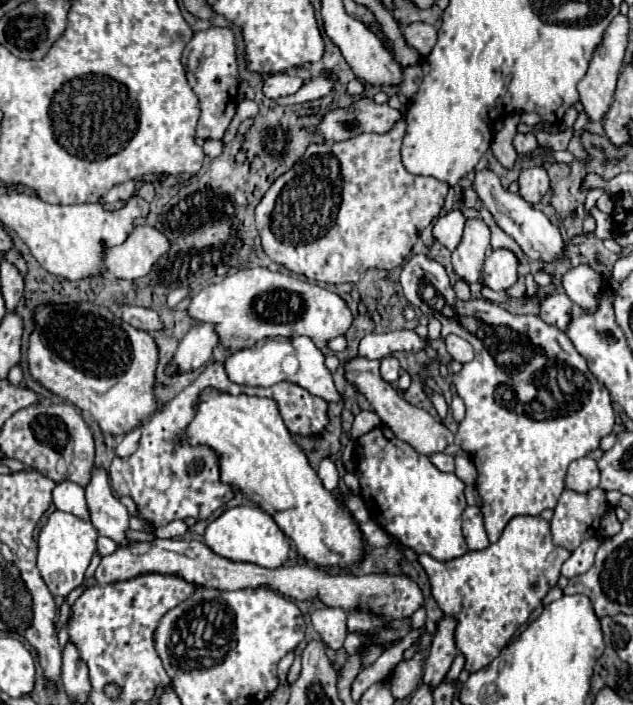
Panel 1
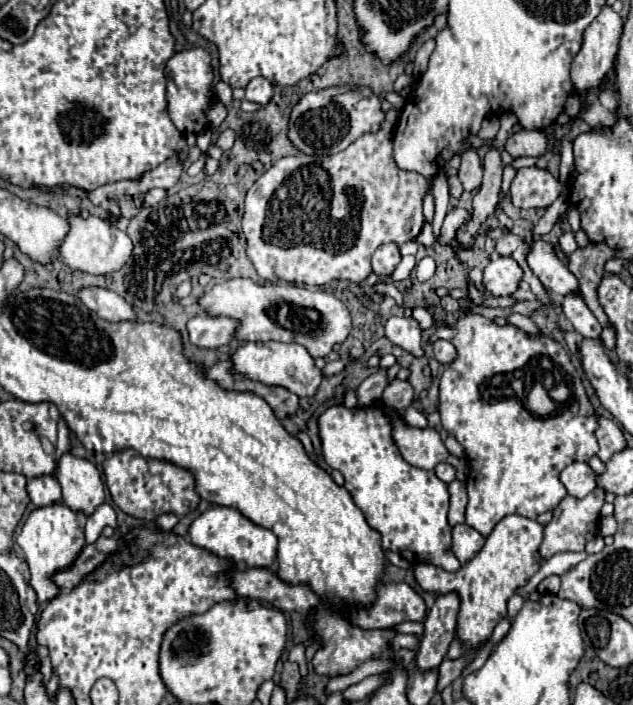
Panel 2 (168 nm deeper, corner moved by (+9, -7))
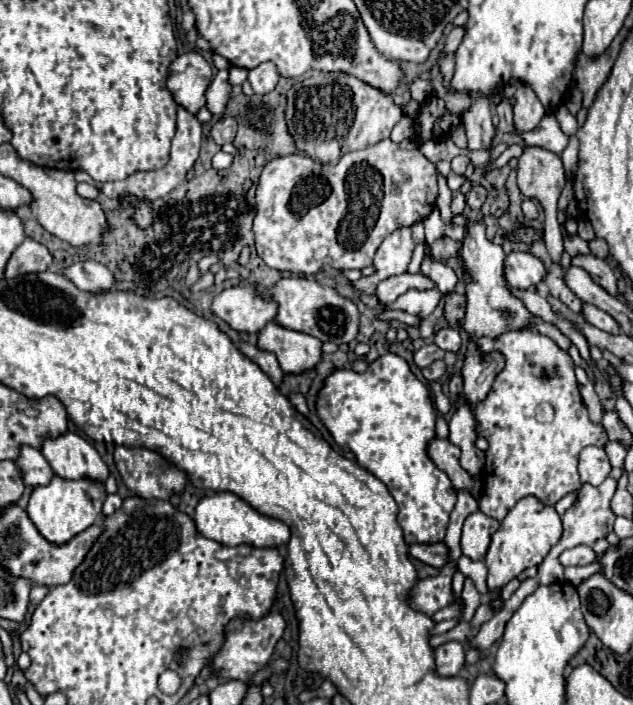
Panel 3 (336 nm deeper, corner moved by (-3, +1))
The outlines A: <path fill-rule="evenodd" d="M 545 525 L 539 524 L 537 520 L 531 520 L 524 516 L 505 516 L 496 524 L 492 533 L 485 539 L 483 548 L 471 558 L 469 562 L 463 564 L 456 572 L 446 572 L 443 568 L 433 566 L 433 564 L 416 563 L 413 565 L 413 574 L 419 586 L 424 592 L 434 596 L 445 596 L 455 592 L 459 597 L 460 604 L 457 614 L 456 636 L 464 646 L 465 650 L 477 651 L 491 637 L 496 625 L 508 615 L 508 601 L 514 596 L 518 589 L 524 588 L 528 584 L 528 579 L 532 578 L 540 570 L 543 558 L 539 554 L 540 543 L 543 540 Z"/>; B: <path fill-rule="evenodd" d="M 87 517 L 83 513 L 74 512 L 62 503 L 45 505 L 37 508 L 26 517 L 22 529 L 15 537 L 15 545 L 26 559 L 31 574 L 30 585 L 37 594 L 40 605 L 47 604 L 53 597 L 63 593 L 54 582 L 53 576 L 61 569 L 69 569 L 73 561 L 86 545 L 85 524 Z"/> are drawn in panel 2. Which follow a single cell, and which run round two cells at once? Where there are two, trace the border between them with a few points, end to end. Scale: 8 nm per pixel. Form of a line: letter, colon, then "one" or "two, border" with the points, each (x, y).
A: one
B: one

